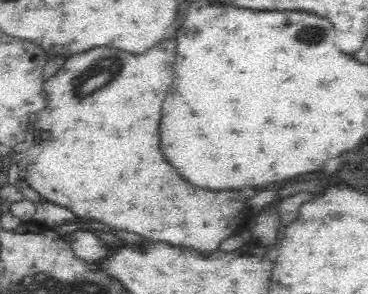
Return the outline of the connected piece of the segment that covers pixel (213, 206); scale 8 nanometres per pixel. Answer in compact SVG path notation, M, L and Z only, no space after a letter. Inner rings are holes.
M172 39L162 41L154 49L150 49L148 53L144 53L140 57L132 57L132 55L116 51L116 49L92 49L84 55L74 57L74 61L70 57L64 65L70 69L66 69L62 73L58 71L44 85L48 105L42 111L30 115L30 121L34 123L34 127L50 133L52 139L50 139L48 147L42 149L42 153L36 157L34 165L26 167L24 171L19 171L18 180L24 181L32 191L41 195L43 200L70 209L80 219L96 219L104 225L112 225L114 229L120 229L126 233L136 233L152 243L166 243L170 247L192 247L194 251L212 253L220 247L220 243L224 239L228 239L230 235L234 235L238 231L240 224L244 223L242 215L247 207L246 197L238 191L214 193L214 191L192 187L190 183L182 181L182 177L178 175L178 171L172 165L166 163L166 159L162 157L160 147L158 147L160 109L162 109L162 101L164 101L164 97L172 85L172 79L174 79L176 41L172 41ZM92 61L97 62L79 77L78 73L72 73L76 63L82 67L90 67ZM76 77L80 85L75 86L75 93L79 97L88 95L80 101L72 97L72 83Z

